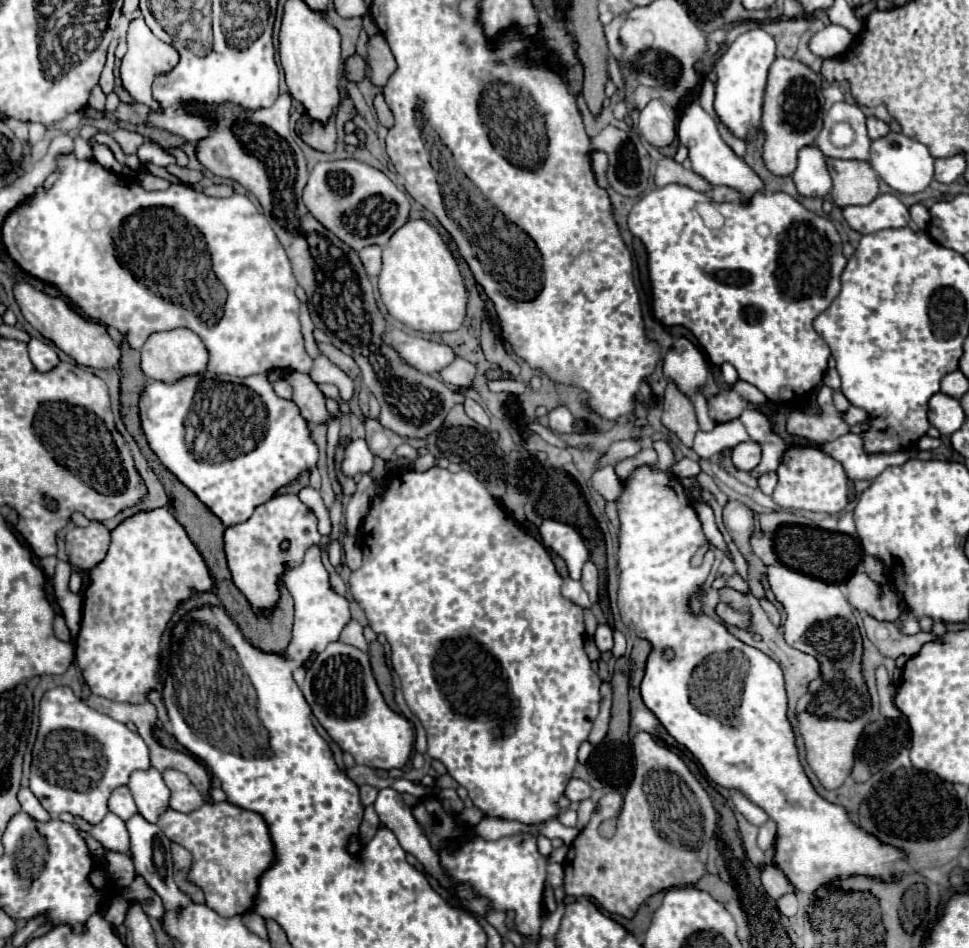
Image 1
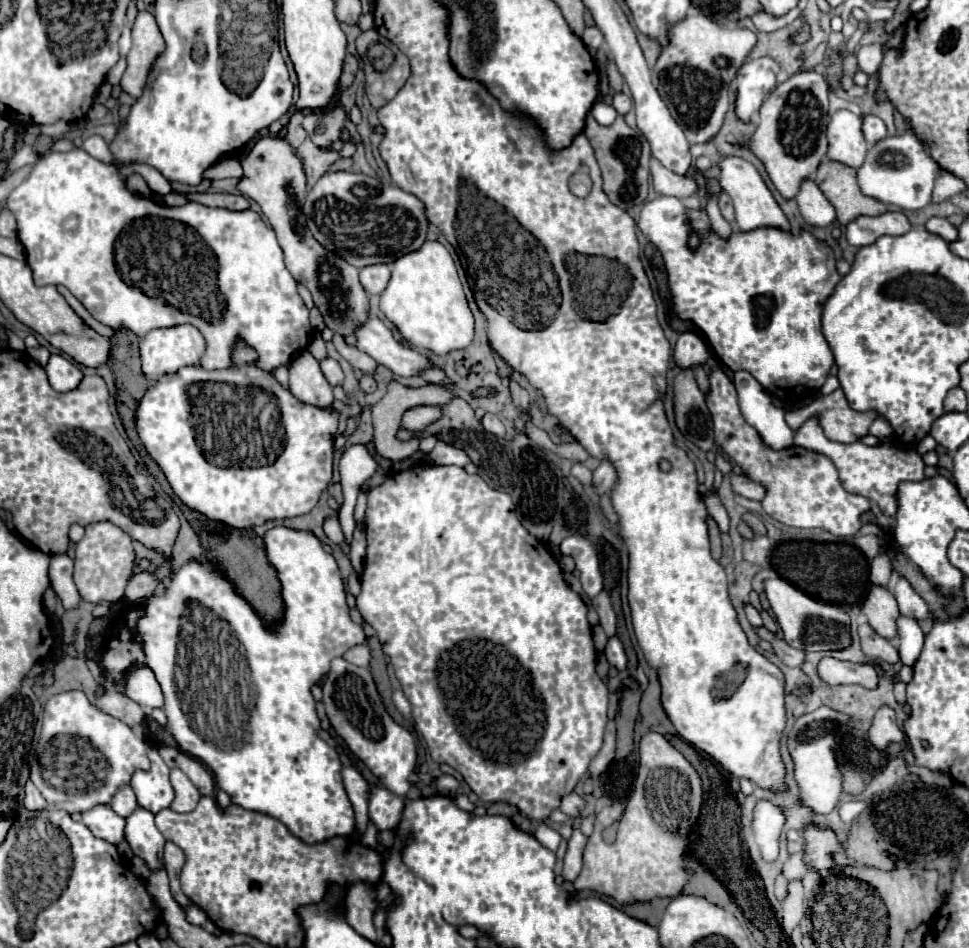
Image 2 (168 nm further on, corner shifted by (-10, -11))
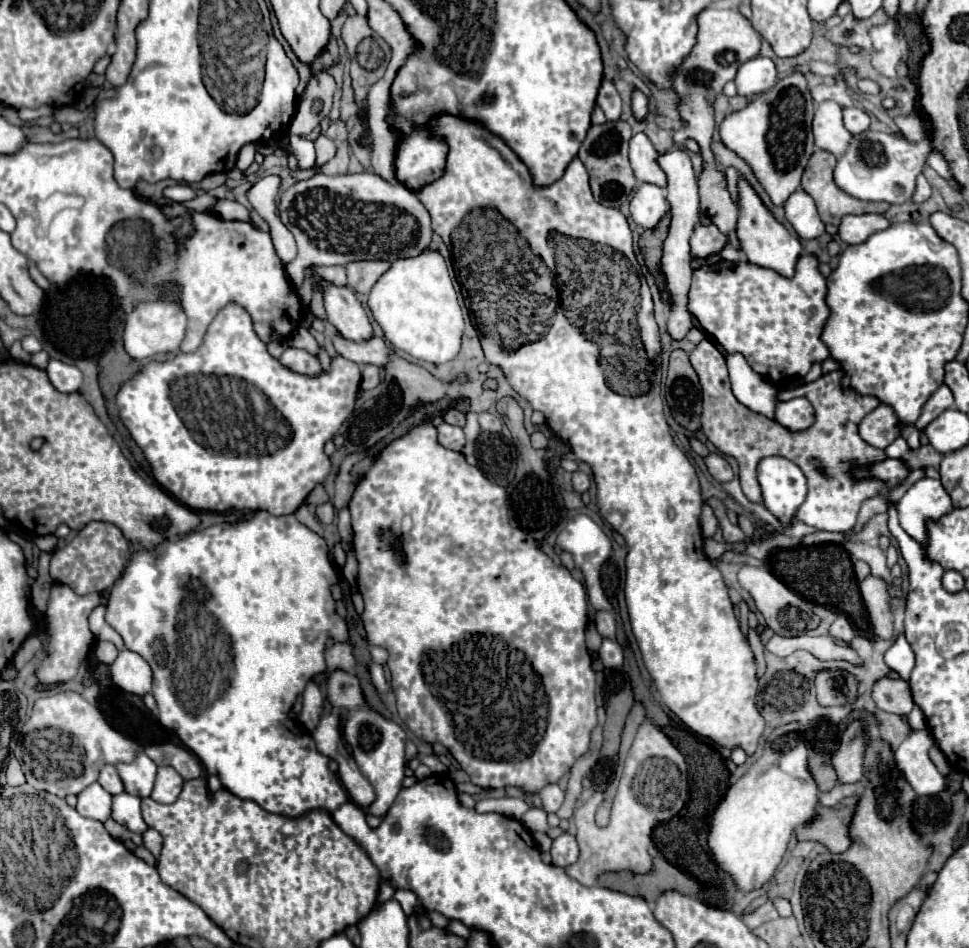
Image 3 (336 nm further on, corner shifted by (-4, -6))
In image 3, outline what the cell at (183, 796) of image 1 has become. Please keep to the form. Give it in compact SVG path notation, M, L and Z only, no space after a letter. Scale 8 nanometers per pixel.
M158 767L158 779L154 781L154 789L150 797L158 803L174 803L182 791L184 779L172 767Z

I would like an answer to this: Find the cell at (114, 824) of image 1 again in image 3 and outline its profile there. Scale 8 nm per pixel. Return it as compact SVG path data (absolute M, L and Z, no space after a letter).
M92 783L78 795L78 813L96 821L106 821L112 813L112 795L100 783Z

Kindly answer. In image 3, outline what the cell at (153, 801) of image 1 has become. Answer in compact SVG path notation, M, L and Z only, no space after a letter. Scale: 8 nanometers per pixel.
M138 751L130 763L118 763L116 769L124 783L126 793L132 793L138 797L150 797L158 767L144 751Z

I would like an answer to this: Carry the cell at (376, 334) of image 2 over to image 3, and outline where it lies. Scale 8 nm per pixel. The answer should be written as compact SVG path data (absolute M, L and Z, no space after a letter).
M306 275L304 287L318 287L324 297L324 307L328 315L328 323L332 323L346 339L366 341L372 337L372 325L360 301L356 299L350 287L338 287L330 281L324 281L316 275Z

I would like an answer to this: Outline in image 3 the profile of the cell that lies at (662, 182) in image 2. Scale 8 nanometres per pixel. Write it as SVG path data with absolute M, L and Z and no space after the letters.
M634 133L630 139L630 165L638 181L666 187L666 175L658 165L658 151L644 133Z

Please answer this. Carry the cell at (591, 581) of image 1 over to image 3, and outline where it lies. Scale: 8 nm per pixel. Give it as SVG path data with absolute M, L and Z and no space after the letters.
M598 611L596 613L596 627L598 627L598 633L602 637L616 639L616 619L610 611Z

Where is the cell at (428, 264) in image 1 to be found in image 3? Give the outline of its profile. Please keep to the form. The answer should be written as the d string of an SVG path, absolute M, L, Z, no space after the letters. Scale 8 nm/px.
M424 251L412 259L398 259L372 287L368 307L388 343L406 351L414 359L446 363L458 355L464 319L440 253Z

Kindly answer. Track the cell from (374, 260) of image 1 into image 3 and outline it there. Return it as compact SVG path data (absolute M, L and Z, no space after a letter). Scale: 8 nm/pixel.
M358 261L346 265L348 285L358 293L370 293L374 283L382 273L390 269L390 263L386 261Z

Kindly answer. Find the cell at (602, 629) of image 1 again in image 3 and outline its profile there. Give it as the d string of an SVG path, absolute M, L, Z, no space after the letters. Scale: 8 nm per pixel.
M604 639L602 647L600 647L600 659L602 659L604 667L608 667L608 669L622 667L622 661L624 661L622 647L612 639Z

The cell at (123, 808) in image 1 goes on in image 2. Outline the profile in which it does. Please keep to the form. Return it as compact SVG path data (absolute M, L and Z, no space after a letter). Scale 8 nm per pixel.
M122 786L116 796L112 798L110 802L112 810L122 816L122 818L128 818L136 808L138 808L138 802L136 802L136 796L134 796L134 790L130 786Z

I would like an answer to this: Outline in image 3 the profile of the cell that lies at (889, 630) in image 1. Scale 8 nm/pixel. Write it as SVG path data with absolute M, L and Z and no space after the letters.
M838 615L834 619L834 623L830 625L830 629L828 629L828 635L832 635L834 639L840 639L844 643L848 643L856 635L856 629L852 627L852 623L850 623L850 619L846 615Z

